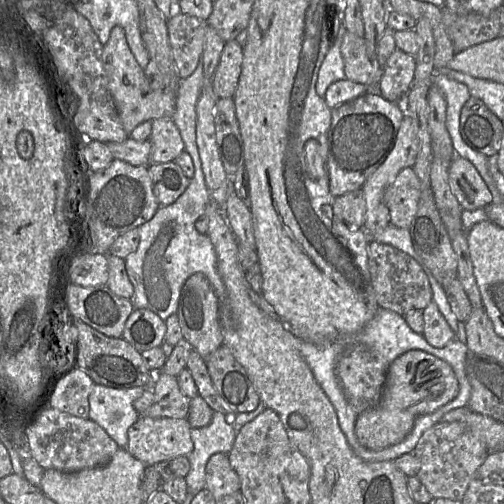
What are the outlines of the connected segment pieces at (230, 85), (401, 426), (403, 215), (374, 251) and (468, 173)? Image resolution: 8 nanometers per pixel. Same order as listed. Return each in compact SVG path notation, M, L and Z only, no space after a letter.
M236 39L225 43L219 64L212 78L215 94L219 98L233 98L242 71L244 52Z
M422 350L405 351L390 363L378 403L358 415L356 437L361 445L372 450L399 443L419 416L434 412L457 393L458 380L447 362Z
M404 168L383 196L382 202L390 211L390 224L409 228L417 213L420 197L421 185L414 169Z
M370 238L367 245L371 282L379 307L405 316L412 310L423 310L432 302L433 292L426 273L418 262L400 249Z
M456 156L452 160L449 183L453 195L464 210L484 209L493 202L486 182L468 159Z

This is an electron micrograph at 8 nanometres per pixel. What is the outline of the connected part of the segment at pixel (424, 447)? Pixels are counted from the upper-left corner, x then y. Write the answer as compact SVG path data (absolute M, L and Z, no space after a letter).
M462 421L438 422L420 437L412 453L420 461L417 478L433 498L462 501L470 482L489 451L480 438Z

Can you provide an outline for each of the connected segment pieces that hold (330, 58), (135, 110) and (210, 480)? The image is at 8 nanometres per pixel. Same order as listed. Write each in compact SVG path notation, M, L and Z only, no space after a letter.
M344 19L342 22L342 28L334 44L328 50L323 63L319 69L318 78L316 82L316 92L324 98L328 87L339 80L346 79L344 72L344 62L341 55L341 41L342 33L345 30Z
M120 26L112 28L108 42L103 45L102 63L107 76L108 91L128 136L142 122L172 117L176 108L175 91L150 88L144 69L132 54L124 30Z
M226 453L213 454L205 470L205 487L214 495L228 495L240 491L240 479Z

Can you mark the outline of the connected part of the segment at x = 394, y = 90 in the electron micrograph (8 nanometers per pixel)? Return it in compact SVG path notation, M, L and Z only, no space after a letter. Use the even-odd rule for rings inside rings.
M395 48L385 63L378 83L380 95L390 102L399 102L413 81L415 67L415 57Z

